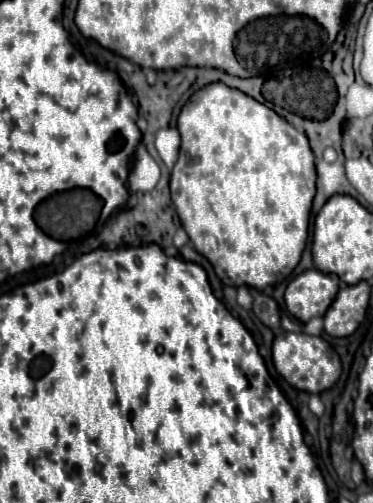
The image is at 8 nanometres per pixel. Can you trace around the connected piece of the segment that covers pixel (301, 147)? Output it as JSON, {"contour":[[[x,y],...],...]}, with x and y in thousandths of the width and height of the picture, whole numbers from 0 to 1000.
{"contour":[[[590,161],[563,165],[542,177],[531,177],[509,201],[488,213],[483,229],[477,229],[477,260],[488,272],[488,288],[483,288],[483,308],[477,320],[461,336],[461,352],[456,352],[456,384],[461,384],[461,400],[472,408],[477,431],[488,451],[499,455],[515,487],[525,491],[525,499],[536,507],[547,507],[568,527],[579,547],[590,551],[590,559],[601,567],[665,567],[681,571],[692,579],[702,579],[718,567],[740,567],[751,559],[761,559],[788,531],[804,519],[804,507],[820,491],[820,475],[826,475],[826,439],[831,439],[831,416],[836,416],[836,396],[847,384],[847,336],[842,336],[842,304],[831,296],[826,272],[799,260],[794,252],[783,252],[767,237],[756,237],[740,221],[729,221],[724,213],[713,213],[708,205],[676,197],[670,189],[660,189],[654,181],[633,181]]]}

